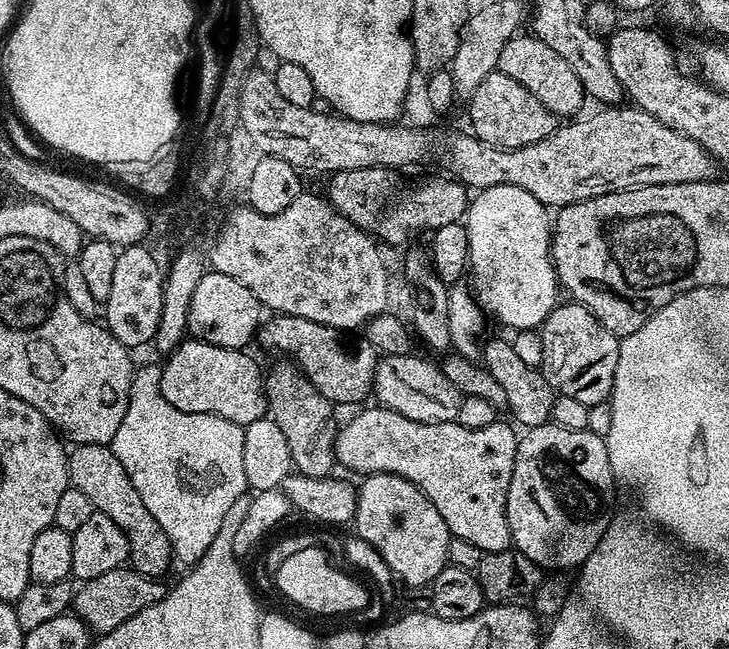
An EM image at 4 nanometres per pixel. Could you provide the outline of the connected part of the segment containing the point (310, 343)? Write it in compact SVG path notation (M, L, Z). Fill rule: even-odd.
M281 314L269 315L261 323L258 329L258 344L261 344L268 352L281 352L281 357L291 358L298 365L301 372L333 405L356 404L373 395L376 383L376 366L378 363L378 350L366 338L358 338L359 335L349 334L328 325L320 325L318 322L307 321L306 318L285 316Z

